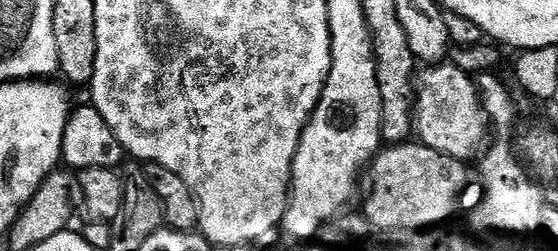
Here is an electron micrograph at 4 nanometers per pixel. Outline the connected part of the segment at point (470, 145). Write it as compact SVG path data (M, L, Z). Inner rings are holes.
M428 64L415 75L414 134L423 146L461 160L475 159L489 141L488 122L490 115L480 100L473 75L451 64Z

